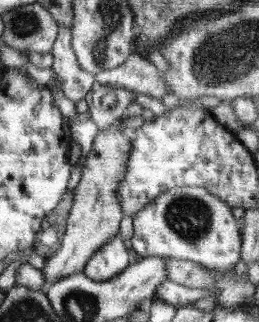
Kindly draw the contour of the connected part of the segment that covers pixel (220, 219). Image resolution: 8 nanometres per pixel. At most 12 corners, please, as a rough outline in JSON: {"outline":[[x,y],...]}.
{"outline":[[180,186],[133,216],[142,257],[226,272],[242,232],[206,188]]}

